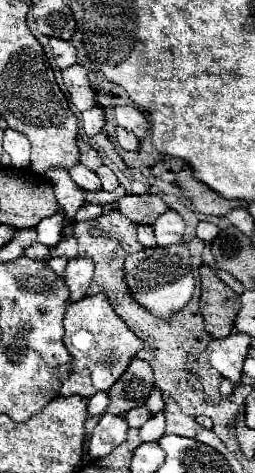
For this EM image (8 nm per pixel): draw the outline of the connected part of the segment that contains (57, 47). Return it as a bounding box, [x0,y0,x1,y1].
[51,38,77,70]

